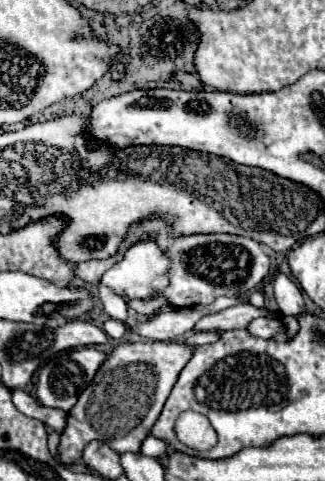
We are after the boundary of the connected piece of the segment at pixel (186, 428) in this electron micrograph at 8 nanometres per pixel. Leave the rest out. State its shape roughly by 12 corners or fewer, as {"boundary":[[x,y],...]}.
{"boundary":[[185,412],[175,422],[177,438],[193,450],[217,444],[203,414]]}

